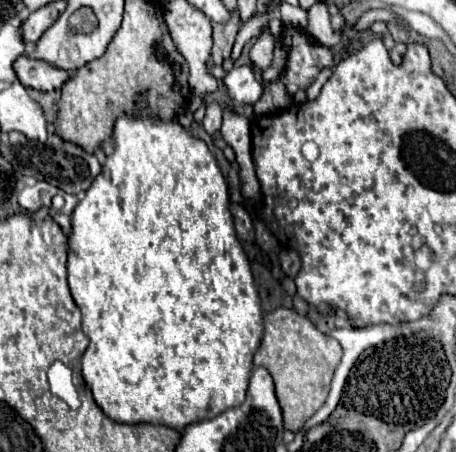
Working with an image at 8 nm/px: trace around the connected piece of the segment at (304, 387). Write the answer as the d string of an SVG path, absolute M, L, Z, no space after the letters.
M278 308L270 314L264 316L264 342L260 344L256 356L254 356L254 364L256 366L264 366L272 378L274 378L274 388L276 388L276 398L278 398L278 404L280 404L280 410L282 410L282 422L284 422L284 430L290 430L290 432L298 432L304 424L304 420L308 416L312 416L326 400L328 396L328 388L330 388L330 382L332 382L332 374L340 362L340 356L342 356L342 348L336 340L332 340L330 336L318 332L318 328L304 316L296 314L294 310L288 310L288 308Z

